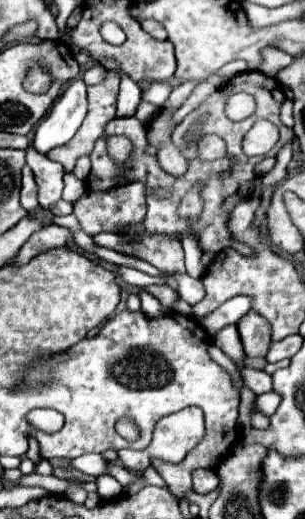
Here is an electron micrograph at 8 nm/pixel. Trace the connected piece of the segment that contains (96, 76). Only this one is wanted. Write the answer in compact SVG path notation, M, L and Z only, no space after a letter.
M93 61L91 69L87 69L87 71L83 73L83 81L85 81L87 85L101 85L101 83L105 81L105 77L107 77L107 71L105 71L105 67L101 67L97 61Z

